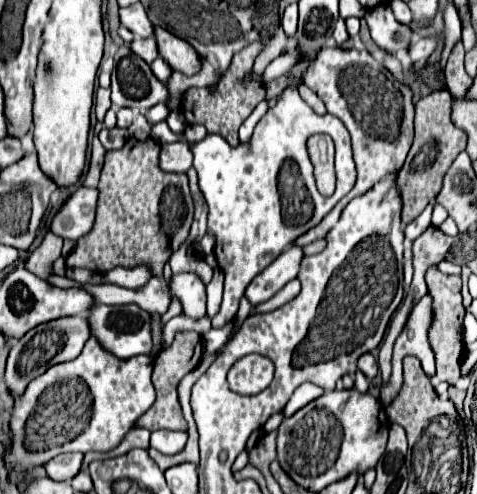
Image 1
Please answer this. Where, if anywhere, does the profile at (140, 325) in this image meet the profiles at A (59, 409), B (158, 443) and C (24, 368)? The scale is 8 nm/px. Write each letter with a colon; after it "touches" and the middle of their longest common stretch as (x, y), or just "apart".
A: touches (117, 355)
B: apart
C: touches (90, 325)

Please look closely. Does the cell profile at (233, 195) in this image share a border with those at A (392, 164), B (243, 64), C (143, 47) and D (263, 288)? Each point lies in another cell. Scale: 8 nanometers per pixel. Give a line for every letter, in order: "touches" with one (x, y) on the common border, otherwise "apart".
A: touches (355, 168)
B: touches (225, 140)
C: apart
D: touches (264, 268)

